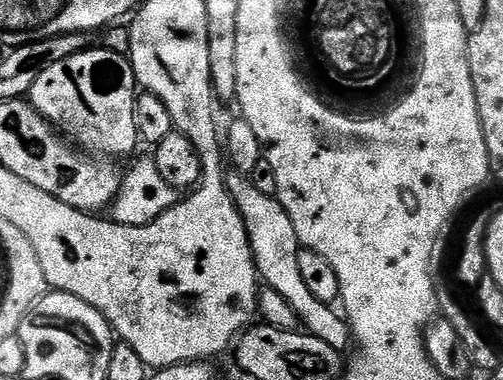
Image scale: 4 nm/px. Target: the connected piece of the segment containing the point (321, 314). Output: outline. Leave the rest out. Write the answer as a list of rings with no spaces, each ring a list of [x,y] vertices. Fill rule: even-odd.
[[[237,172],[227,173],[226,190],[232,196],[244,220],[254,266],[258,269],[258,277],[264,283],[265,289],[277,292],[292,307],[292,312],[296,312],[301,329],[305,333],[316,336],[316,340],[324,340],[324,344],[332,344],[332,348],[343,352],[349,351],[349,346],[352,346],[349,322],[331,303],[316,300],[316,296],[308,292],[304,279],[300,277],[300,243],[296,236],[296,228],[292,228],[292,220],[288,220],[288,212],[284,212],[277,197],[262,194],[260,188],[256,188],[247,175]]]

